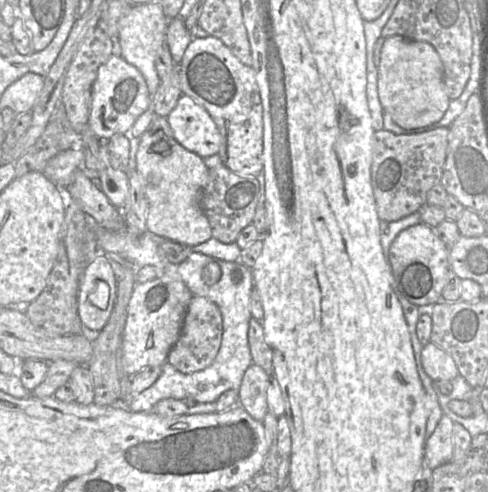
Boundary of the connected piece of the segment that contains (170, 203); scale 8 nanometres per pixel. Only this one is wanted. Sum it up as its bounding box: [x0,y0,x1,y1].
[136,116,212,247]

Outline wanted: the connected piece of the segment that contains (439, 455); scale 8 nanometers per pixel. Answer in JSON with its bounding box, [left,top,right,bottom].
[423,415,454,469]

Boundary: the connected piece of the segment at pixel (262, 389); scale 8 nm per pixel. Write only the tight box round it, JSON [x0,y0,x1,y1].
[238,363,269,422]

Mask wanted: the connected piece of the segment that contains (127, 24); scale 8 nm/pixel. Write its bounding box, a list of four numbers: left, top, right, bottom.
[113,3,168,98]

